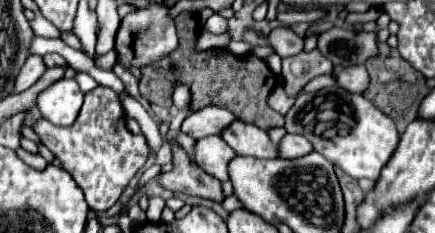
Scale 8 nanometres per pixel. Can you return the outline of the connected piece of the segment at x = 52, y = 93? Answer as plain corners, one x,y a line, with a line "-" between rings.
60,79
38,95
38,109
54,125
72,125
80,113
84,93
74,79

